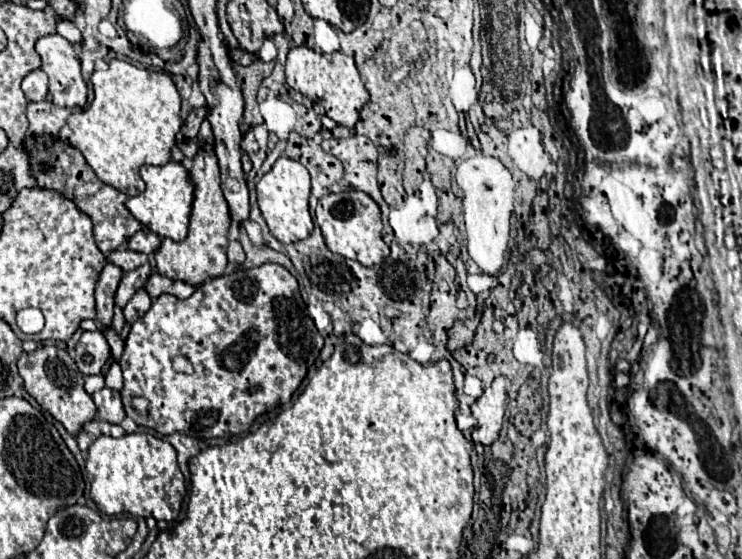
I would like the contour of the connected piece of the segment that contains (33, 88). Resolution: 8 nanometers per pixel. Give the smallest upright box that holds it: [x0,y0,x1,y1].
[22,70,48,102]

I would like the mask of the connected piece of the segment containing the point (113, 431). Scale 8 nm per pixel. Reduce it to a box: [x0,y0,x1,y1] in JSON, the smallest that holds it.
[82,418,124,436]

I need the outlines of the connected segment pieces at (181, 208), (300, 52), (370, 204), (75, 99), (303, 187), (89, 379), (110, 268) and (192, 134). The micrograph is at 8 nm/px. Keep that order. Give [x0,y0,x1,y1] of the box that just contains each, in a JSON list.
[[126,160,192,242],[286,46,370,128],[316,192,390,266],[36,34,88,108],[256,156,314,244],[84,374,104,394],[96,264,122,328],[184,108,206,140]]

